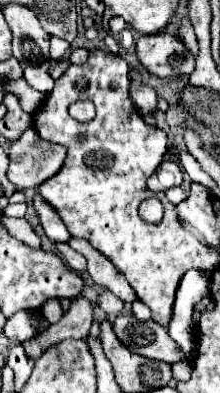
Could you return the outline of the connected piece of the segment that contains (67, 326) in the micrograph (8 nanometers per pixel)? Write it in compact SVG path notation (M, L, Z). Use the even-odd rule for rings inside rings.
M73 299L69 311L65 311L59 323L49 325L37 337L31 337L23 343L25 355L29 359L39 359L47 349L61 343L63 339L87 339L91 323L93 323L93 303L87 299Z

